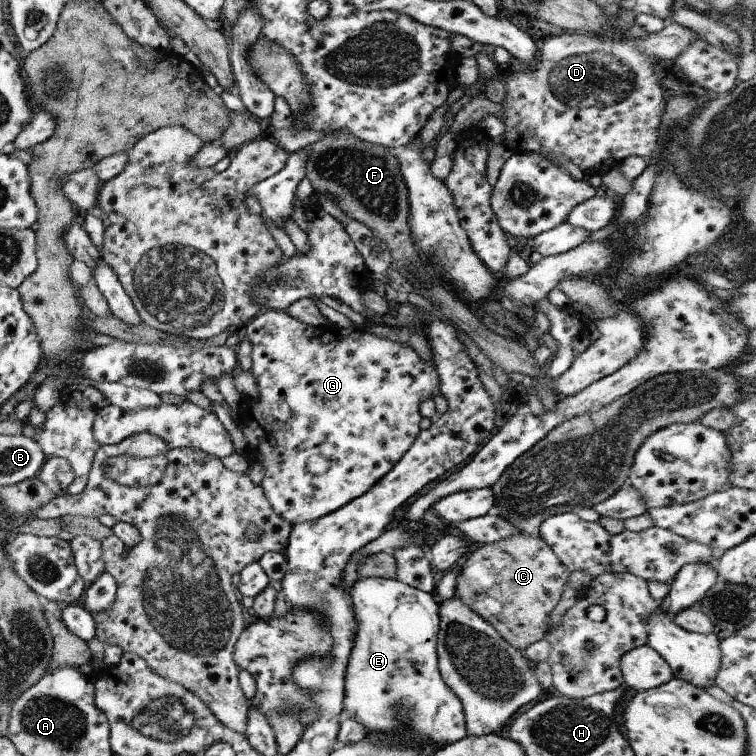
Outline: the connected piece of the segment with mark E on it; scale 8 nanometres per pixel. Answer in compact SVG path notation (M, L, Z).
M359 578L350 592L358 628L345 672L343 715L366 727L368 734L383 737L398 728L410 730L414 740L427 740L428 753L468 736L462 703L444 682L438 666L437 642L440 605L433 594L398 579Z

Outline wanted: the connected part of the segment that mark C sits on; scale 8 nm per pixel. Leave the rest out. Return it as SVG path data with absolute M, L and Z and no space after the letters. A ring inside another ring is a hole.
M518 533L498 542L472 548L464 557L461 569L456 572L456 597L489 622L514 648L524 651L536 641L545 638L550 616L561 601L570 574L571 572L542 538L530 538Z

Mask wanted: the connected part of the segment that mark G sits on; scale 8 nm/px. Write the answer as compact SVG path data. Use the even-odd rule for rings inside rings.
M270 309L263 310L256 315L243 326L241 333L247 335L252 343L250 372L256 380L256 386L258 386L258 400L242 395L242 406L239 408L239 423L247 442L247 456L250 458L249 460L262 463L265 469L265 475L261 482L264 496L272 505L274 512L282 520L286 520L290 526L298 526L302 522L314 522L342 508L342 506L346 506L348 502L352 502L355 498L360 498L362 494L366 494L382 476L386 476L394 468L394 464L406 454L406 450L410 448L411 444L414 444L414 440L420 432L420 420L422 420L420 404L424 400L430 400L440 395L440 378L436 366L432 365L433 360L426 362L412 347L366 332L366 324L348 328L340 328L334 323L328 323L327 326L310 326L296 320L288 311ZM312 452L322 452L326 458L336 458L338 462L332 462L328 474L314 476L306 468L306 460L312 456Z

